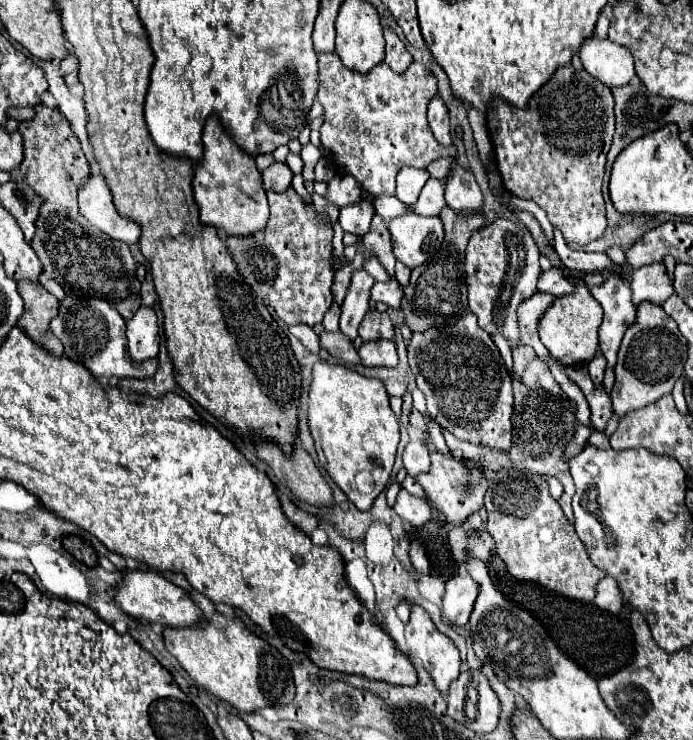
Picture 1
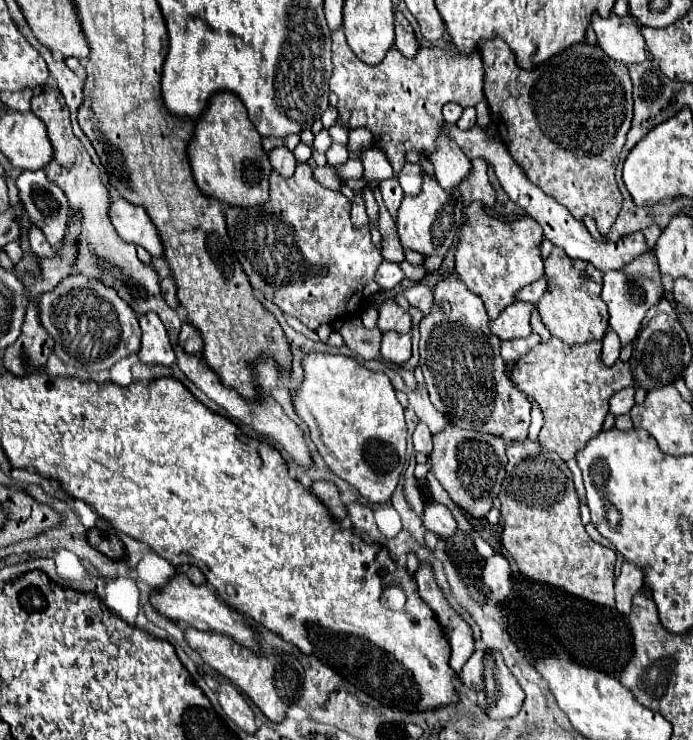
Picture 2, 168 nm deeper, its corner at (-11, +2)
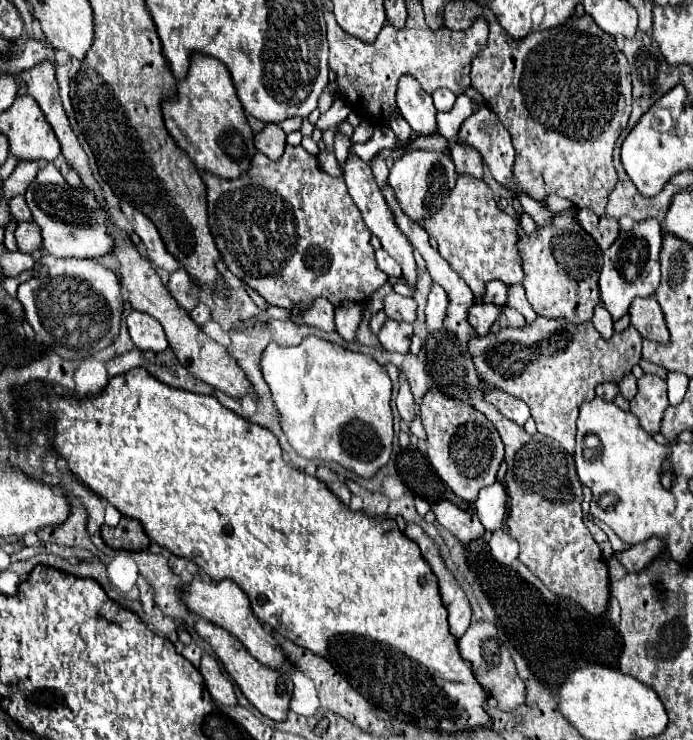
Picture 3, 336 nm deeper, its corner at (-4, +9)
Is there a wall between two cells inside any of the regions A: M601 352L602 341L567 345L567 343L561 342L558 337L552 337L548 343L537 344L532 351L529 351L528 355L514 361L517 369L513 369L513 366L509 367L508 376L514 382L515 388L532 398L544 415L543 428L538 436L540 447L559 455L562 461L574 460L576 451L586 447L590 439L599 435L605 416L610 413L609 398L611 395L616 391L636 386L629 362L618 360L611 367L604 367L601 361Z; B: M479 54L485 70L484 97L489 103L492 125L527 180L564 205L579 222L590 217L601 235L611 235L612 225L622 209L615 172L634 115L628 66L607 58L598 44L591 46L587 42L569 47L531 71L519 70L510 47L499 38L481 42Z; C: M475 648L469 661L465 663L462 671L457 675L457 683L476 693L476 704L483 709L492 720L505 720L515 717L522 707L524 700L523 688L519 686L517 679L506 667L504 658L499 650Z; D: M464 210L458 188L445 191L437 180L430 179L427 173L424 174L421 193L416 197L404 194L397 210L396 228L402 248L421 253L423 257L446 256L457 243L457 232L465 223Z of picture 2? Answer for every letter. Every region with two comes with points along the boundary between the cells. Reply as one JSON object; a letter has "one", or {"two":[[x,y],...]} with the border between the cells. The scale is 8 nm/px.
{"A":"one","B":"one","C":"one","D":"one"}

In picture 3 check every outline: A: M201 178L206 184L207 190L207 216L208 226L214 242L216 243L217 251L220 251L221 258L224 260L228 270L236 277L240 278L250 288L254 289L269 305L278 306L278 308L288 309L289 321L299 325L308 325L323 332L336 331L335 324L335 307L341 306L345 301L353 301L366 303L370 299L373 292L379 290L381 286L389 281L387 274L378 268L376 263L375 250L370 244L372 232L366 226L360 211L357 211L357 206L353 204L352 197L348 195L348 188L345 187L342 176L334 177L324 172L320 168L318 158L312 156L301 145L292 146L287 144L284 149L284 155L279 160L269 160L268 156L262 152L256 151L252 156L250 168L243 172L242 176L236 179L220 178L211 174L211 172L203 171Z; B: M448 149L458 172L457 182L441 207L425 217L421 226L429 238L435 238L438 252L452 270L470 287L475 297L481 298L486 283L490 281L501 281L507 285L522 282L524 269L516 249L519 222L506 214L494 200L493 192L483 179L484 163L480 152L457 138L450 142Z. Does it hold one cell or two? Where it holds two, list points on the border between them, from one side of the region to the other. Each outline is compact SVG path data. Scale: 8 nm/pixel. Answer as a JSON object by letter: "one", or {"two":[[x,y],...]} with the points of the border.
{"A":{"two":[[335,306],[325,297],[319,295],[309,306],[295,306],[288,310]]},"B":{"two":[[458,174],[466,172],[482,179]]}}

